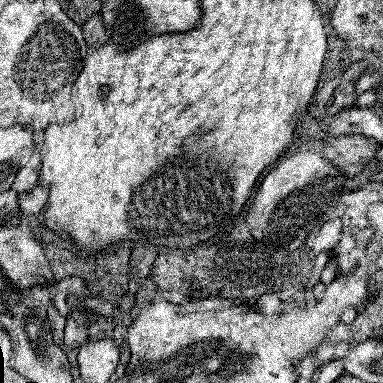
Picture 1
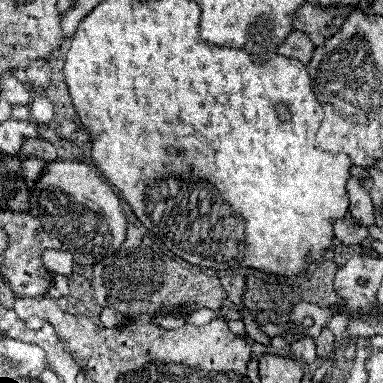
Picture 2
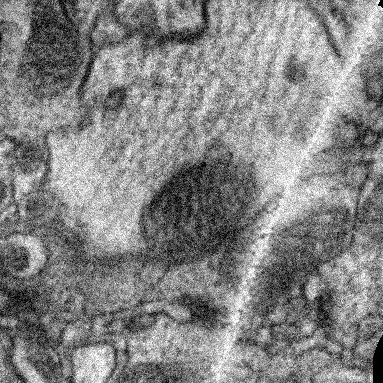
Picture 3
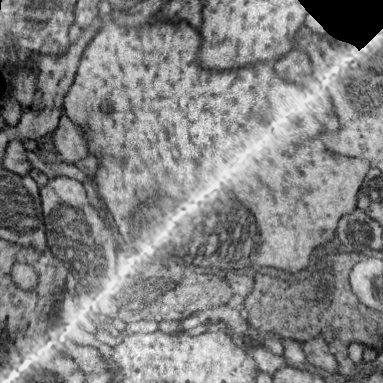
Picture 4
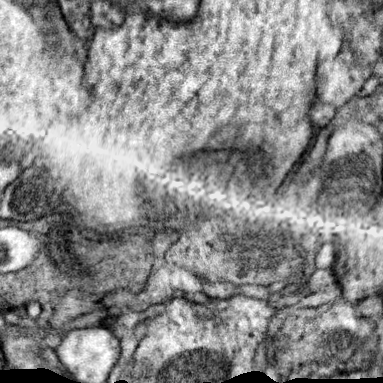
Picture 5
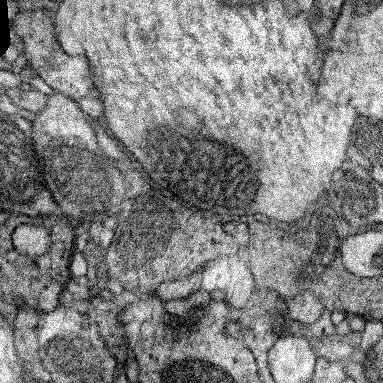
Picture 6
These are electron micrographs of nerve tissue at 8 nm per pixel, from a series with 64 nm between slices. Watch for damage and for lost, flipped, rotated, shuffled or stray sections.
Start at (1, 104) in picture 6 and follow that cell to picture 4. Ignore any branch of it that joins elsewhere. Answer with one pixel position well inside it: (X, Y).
(15, 162)

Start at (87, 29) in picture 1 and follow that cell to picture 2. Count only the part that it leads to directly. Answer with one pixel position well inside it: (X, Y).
(296, 45)

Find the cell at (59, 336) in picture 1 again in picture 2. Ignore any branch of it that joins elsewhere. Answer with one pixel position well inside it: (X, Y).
(324, 343)

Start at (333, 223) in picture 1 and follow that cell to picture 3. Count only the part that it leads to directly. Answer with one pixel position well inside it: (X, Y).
(313, 288)

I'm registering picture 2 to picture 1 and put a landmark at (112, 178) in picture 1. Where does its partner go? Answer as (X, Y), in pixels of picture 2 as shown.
(265, 208)

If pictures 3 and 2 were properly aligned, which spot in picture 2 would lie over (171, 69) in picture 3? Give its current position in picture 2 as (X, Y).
(228, 75)

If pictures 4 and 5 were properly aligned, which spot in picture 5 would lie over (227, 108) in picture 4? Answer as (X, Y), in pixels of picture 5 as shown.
(161, 62)

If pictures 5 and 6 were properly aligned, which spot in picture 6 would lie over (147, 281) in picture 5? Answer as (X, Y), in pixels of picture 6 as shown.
(252, 280)

